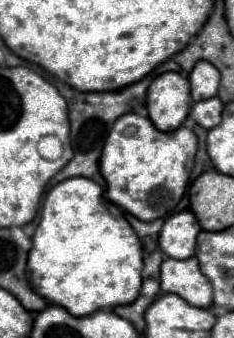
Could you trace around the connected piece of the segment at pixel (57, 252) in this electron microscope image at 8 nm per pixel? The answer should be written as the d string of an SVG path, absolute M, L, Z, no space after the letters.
M67 178L55 184L43 202L41 220L33 234L33 248L29 250L27 276L33 290L47 302L63 306L73 316L87 316L97 310L113 308L119 304L131 304L141 290L141 242L123 212L103 196L97 182L89 178Z

